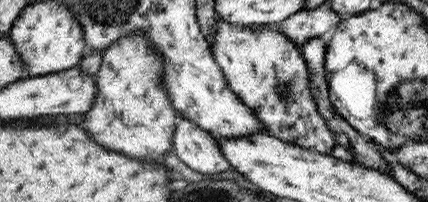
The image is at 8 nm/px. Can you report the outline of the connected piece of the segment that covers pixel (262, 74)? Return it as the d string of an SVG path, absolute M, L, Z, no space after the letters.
M216 18L210 49L228 79L230 89L254 111L271 136L304 149L329 155L337 146L333 131L317 109L310 69L300 48L272 25L232 25Z

